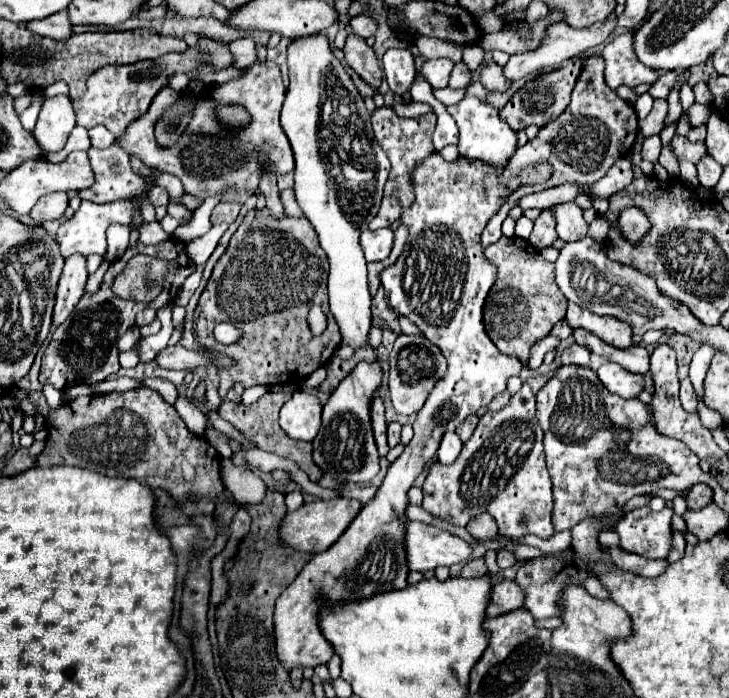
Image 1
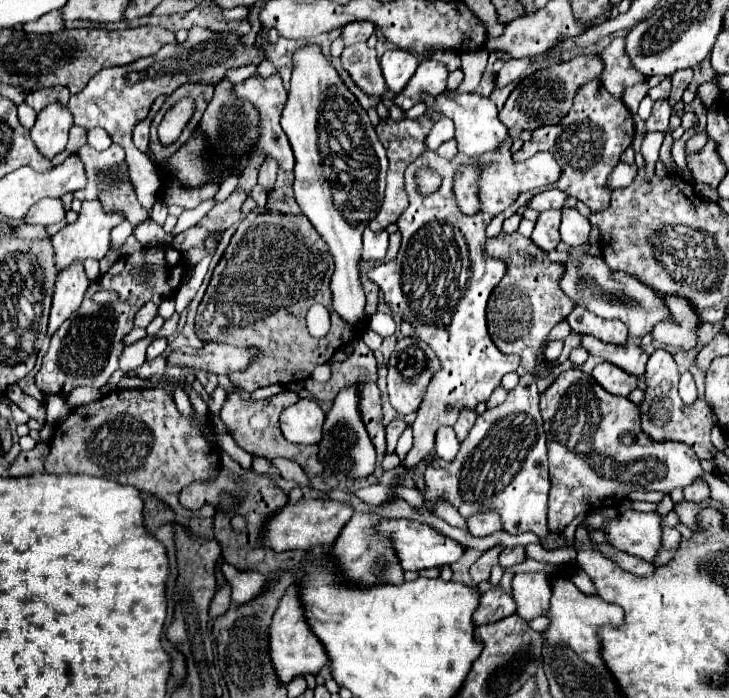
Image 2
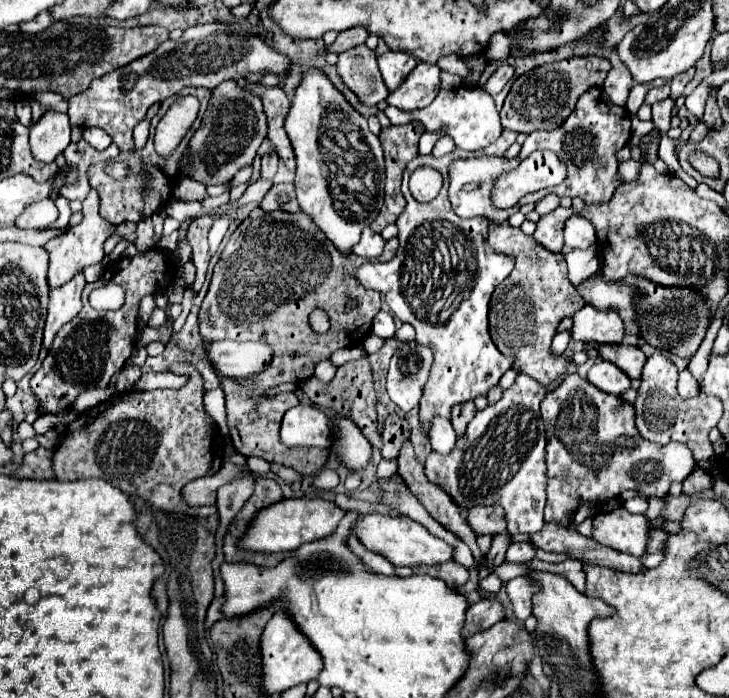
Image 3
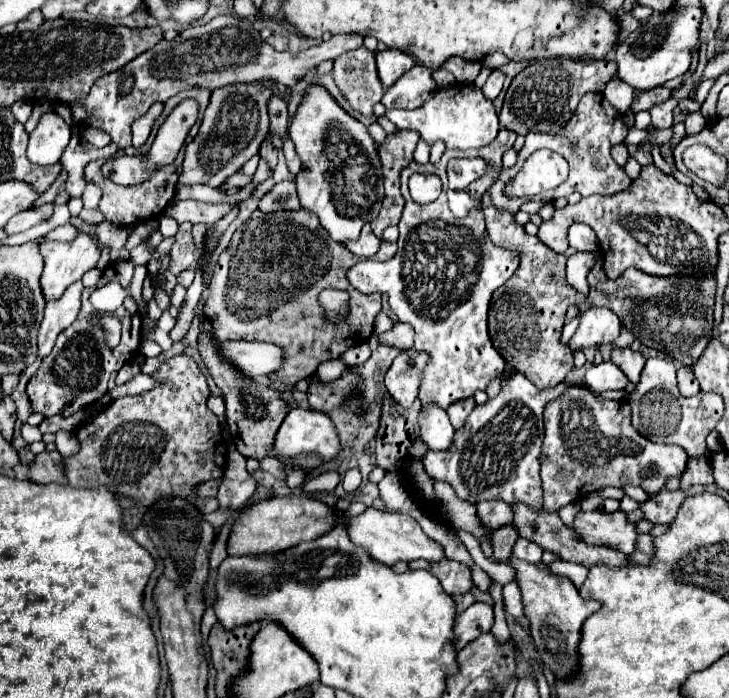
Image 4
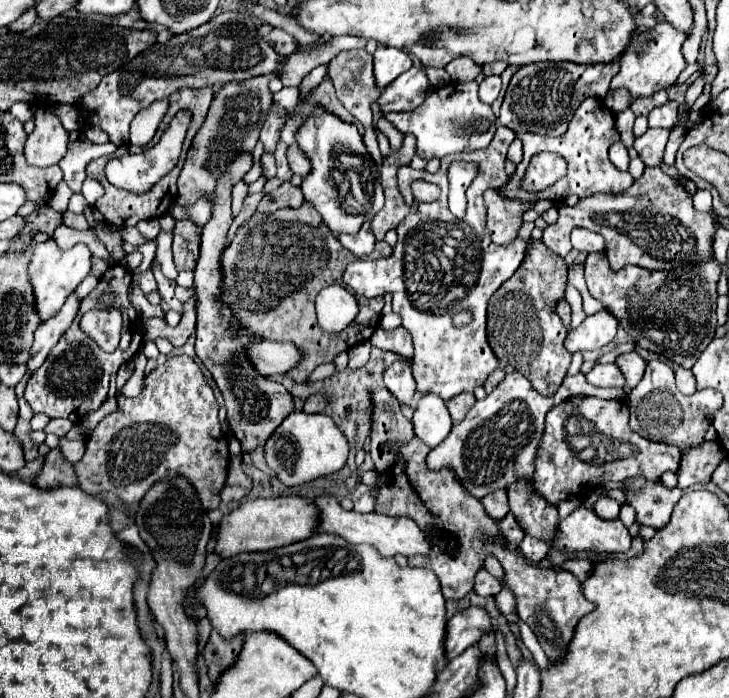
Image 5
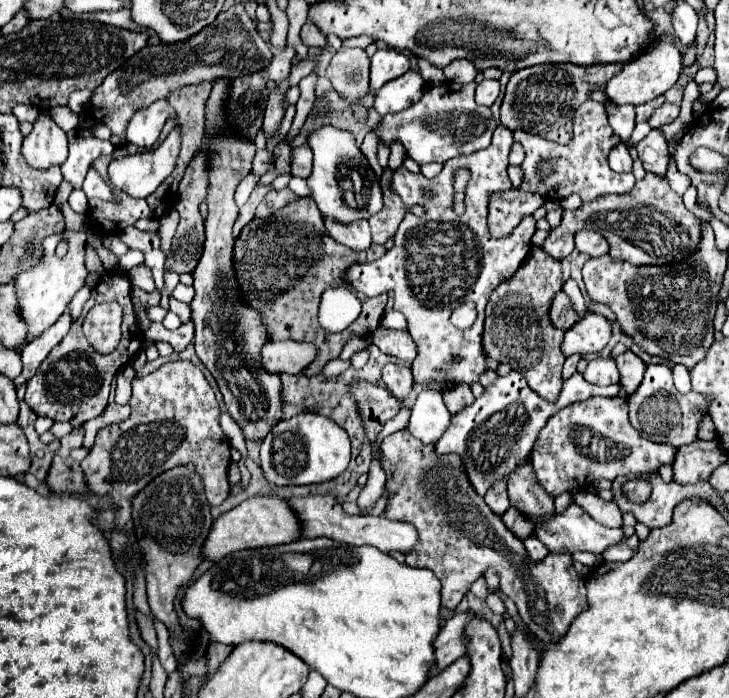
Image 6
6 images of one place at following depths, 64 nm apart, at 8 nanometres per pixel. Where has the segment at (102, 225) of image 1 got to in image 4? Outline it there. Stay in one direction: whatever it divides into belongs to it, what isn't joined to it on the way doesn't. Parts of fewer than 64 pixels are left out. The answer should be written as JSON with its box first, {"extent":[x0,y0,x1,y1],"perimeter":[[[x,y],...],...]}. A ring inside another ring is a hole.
{"extent":[40,184,100,298],"perimeter":[[[88,184],[84,194],[82,194],[82,202],[84,202],[84,208],[98,208],[98,202],[100,202],[100,188],[96,188],[94,184]],[[80,230],[72,242],[44,242],[40,244],[40,254],[44,256],[44,272],[40,284],[44,286],[44,298],[62,296],[64,288],[80,280],[84,272],[96,266],[100,260],[98,236]]]}

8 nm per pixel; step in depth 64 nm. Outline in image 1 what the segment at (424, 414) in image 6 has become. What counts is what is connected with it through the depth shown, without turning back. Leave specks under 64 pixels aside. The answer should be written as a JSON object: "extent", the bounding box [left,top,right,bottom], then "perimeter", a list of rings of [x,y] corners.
{"extent":[438,432,462,464],"perimeter":[[[446,432],[444,440],[440,442],[438,448],[438,462],[442,464],[454,464],[454,460],[460,456],[462,450],[462,442],[454,432]]]}

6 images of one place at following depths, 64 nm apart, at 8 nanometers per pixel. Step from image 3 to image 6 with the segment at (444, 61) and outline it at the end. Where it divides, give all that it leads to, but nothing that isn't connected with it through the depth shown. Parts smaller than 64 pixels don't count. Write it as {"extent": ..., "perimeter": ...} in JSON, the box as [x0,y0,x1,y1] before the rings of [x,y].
{"extent":[444,60,478,84],"perimeter":[[[454,60],[450,62],[446,68],[444,68],[444,76],[448,80],[454,80],[454,82],[460,82],[460,84],[466,84],[466,82],[472,82],[476,78],[478,70],[476,66],[470,62],[470,60]]]}

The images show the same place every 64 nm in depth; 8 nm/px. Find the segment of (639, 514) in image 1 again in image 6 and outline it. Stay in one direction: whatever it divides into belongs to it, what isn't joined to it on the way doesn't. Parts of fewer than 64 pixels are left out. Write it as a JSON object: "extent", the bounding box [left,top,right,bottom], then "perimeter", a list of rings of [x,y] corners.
{"extent":[534,504,626,554],"perimeter":[[[570,504],[568,510],[564,514],[554,514],[552,520],[540,524],[540,528],[534,530],[534,536],[540,538],[546,548],[550,552],[578,552],[578,550],[584,550],[584,552],[592,552],[592,554],[602,554],[606,548],[610,546],[616,546],[616,544],[622,544],[626,540],[624,536],[624,528],[608,528],[600,522],[596,522],[582,506],[578,504]]]}

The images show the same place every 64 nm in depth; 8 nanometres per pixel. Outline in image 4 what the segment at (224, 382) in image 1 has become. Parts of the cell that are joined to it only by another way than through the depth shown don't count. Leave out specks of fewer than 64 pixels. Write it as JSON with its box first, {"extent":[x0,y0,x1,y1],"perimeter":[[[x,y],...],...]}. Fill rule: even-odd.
{"extent":[204,210,380,424],"perimeter":[[[254,210],[250,216],[250,222],[242,224],[228,248],[220,254],[212,280],[210,280],[210,296],[204,304],[204,318],[210,322],[210,334],[214,340],[258,340],[258,342],[272,342],[282,348],[282,376],[280,370],[268,374],[272,384],[278,384],[282,378],[282,384],[296,384],[298,380],[304,380],[308,376],[314,376],[318,364],[322,360],[330,360],[340,356],[350,346],[362,344],[370,338],[374,332],[374,316],[380,312],[380,294],[362,294],[358,292],[346,278],[346,272],[358,262],[352,252],[336,244],[324,228],[320,228],[320,222],[312,212],[308,210],[296,210],[296,212],[274,212],[264,214],[260,210]],[[322,290],[344,290],[350,294],[350,314],[338,322],[330,322],[318,302],[318,294]],[[210,396],[207,401],[207,406],[223,424],[226,418],[225,403],[223,398],[221,396]]]}

